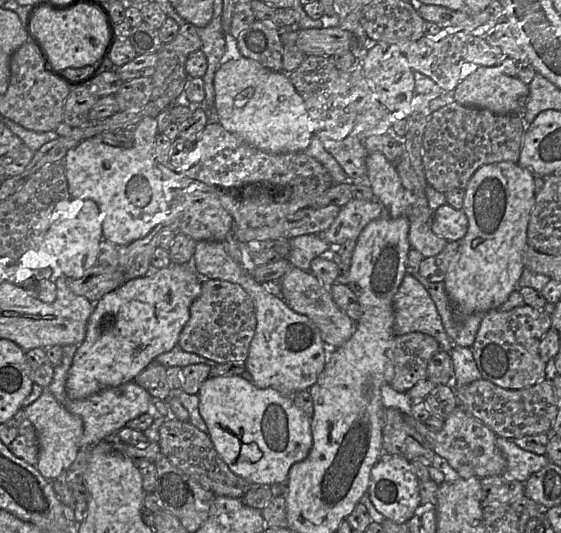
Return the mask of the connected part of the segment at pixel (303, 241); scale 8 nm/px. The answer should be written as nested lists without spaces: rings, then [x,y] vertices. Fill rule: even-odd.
[[[305,234],[290,239],[290,252],[286,259],[292,266],[311,271],[311,261],[323,253],[328,253],[332,244],[322,240],[318,234]]]

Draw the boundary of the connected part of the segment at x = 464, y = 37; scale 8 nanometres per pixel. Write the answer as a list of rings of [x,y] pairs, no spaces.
[[[464,32],[448,34],[438,42],[424,37],[415,43],[405,56],[414,72],[429,77],[445,92],[452,92],[459,81],[476,70],[476,65],[495,66],[496,63],[496,56],[485,44],[483,37],[475,37]]]

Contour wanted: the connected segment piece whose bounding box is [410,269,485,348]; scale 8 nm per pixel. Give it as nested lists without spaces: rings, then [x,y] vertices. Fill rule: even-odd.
[[[418,269],[410,272],[430,294],[441,316],[444,329],[455,347],[471,348],[485,313],[461,313],[448,296],[443,281],[431,282],[422,277]]]

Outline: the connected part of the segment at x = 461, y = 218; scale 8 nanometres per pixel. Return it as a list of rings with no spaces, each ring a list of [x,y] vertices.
[[[445,203],[432,215],[431,229],[447,241],[460,241],[466,234],[468,218],[463,209],[456,209]]]

